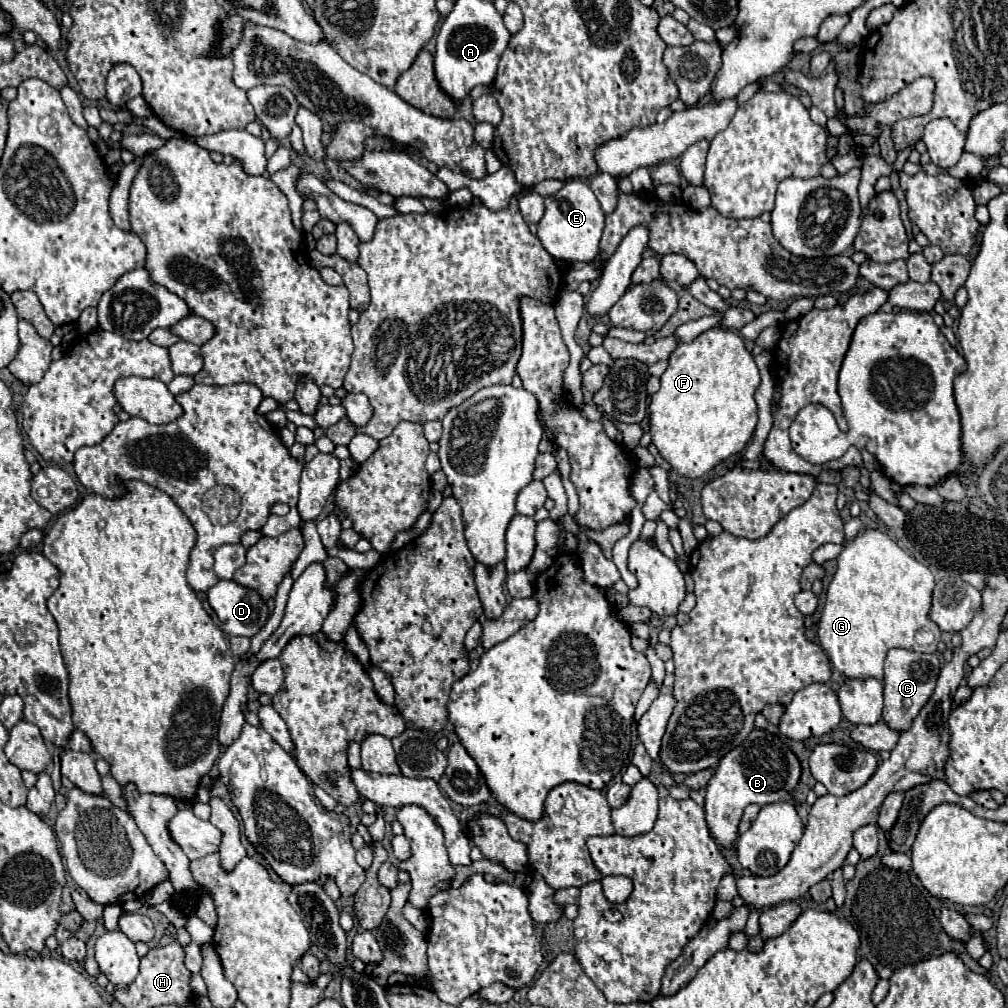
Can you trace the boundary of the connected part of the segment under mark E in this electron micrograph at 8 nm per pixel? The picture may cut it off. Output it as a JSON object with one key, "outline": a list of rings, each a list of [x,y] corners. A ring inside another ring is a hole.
{"outline":[[[567,180],[557,194],[545,198],[545,214],[537,224],[537,238],[553,258],[567,262],[591,262],[599,250],[603,218],[605,214],[589,184],[583,180]]]}

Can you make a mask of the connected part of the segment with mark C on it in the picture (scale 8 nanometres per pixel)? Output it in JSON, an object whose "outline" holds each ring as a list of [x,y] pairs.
{"outline":[[[891,648],[885,658],[885,678],[883,678],[883,688],[885,688],[885,708],[883,708],[883,720],[903,732],[911,726],[913,718],[919,714],[919,710],[925,706],[929,696],[935,690],[935,680],[939,676],[941,662],[937,654],[921,654],[921,652],[911,652],[903,648]]]}

